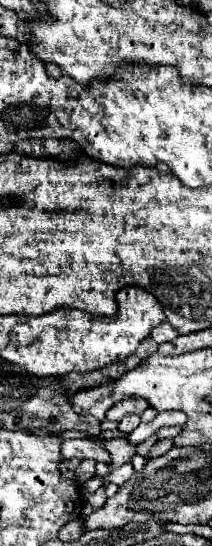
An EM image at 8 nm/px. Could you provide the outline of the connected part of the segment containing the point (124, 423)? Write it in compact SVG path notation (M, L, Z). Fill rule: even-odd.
M128 415L128 417L124 417L124 419L120 421L118 431L124 433L124 435L128 435L128 433L132 433L138 425L140 425L140 417L138 417L138 415Z

